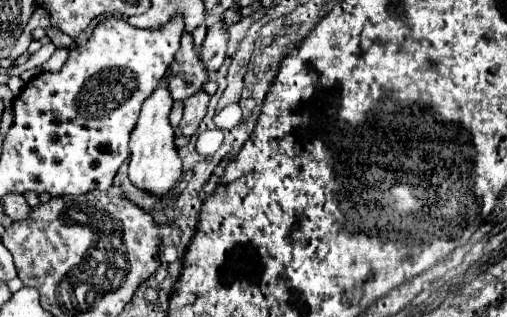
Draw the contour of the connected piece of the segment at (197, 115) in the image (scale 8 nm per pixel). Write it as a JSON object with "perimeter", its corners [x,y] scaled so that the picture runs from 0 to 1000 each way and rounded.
{"perimeter":[[[406,287],[383,293],[379,306],[363,312],[363,369],[355,382],[355,413],[363,426],[383,426],[391,413],[391,394],[410,350],[410,319],[414,300]]]}

